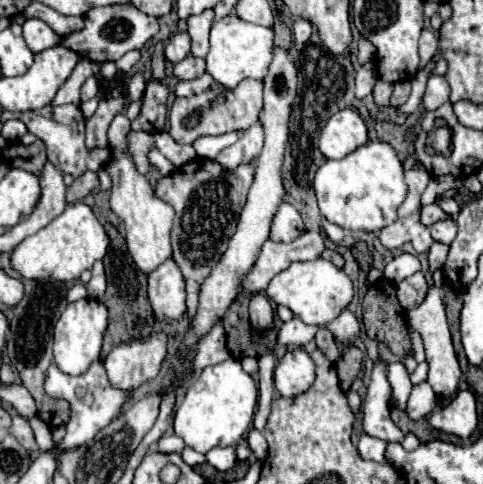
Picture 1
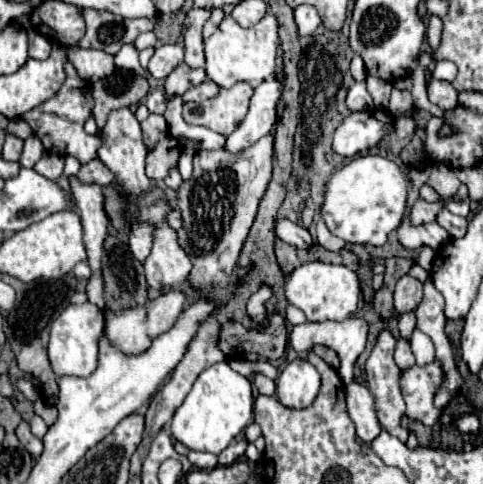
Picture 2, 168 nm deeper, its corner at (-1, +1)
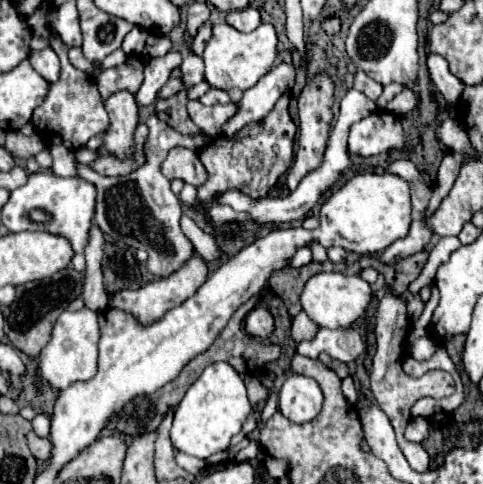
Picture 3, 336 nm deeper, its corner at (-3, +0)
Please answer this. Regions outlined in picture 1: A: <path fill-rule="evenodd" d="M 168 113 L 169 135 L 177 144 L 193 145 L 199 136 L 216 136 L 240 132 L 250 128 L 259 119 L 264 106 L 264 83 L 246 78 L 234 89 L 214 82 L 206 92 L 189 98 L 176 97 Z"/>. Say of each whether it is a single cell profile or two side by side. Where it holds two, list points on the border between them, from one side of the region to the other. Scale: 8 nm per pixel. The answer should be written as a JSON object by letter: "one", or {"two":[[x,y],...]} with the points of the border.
{"A":"one"}

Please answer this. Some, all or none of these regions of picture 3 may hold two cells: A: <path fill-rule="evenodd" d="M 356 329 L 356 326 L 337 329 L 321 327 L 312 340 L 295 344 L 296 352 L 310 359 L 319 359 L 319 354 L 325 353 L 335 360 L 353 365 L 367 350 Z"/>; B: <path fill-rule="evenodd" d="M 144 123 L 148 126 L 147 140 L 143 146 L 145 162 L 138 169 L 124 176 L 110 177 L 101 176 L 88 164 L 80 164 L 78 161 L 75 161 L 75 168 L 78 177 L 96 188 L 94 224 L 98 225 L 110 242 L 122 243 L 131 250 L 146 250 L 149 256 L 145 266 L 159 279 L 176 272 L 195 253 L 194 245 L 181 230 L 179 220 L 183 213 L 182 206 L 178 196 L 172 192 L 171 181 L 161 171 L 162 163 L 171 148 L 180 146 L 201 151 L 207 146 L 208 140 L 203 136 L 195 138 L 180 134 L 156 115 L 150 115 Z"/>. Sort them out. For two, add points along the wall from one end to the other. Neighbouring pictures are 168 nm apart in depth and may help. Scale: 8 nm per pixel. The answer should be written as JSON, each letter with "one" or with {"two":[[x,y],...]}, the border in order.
{"A":"one","B":"one"}

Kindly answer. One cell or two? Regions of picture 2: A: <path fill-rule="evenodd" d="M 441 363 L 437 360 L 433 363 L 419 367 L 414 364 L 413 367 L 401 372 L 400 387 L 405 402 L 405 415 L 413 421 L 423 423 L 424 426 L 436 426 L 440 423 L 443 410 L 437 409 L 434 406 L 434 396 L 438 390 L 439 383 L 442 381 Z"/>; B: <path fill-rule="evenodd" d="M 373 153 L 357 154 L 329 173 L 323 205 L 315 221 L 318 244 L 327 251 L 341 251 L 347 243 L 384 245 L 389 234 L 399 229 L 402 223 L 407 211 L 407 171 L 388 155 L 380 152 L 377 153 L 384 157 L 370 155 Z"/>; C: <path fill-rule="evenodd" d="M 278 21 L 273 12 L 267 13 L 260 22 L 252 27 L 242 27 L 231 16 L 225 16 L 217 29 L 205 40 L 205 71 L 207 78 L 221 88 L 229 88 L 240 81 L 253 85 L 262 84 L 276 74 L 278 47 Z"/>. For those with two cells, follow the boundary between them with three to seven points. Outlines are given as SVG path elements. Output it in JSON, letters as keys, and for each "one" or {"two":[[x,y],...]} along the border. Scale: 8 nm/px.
{"A":"one","B":{"two":[[319,217],[325,222],[331,233],[343,238],[347,242]]},"C":"one"}

